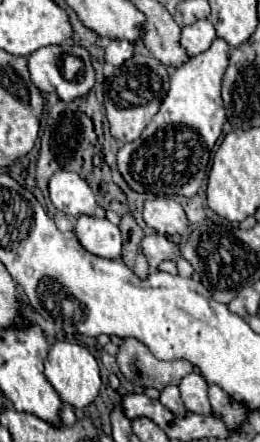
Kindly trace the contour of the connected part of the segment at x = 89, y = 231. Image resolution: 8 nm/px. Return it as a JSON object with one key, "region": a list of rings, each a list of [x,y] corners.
{"region":[[[81,215],[75,225],[75,233],[81,241],[81,245],[97,255],[111,261],[117,261],[123,257],[123,237],[121,229],[113,225],[107,217],[97,219],[91,215]]]}

